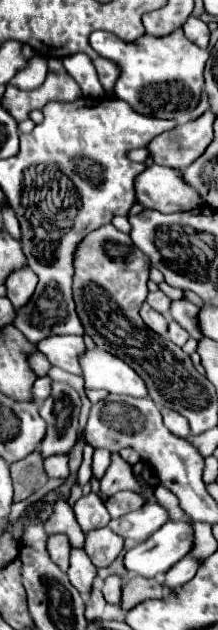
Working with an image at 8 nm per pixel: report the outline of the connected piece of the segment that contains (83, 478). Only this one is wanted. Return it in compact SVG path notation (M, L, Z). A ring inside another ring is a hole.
M86 444L83 451L83 461L80 469L78 471L78 482L81 487L87 484L92 477L92 458L93 458L94 448Z

